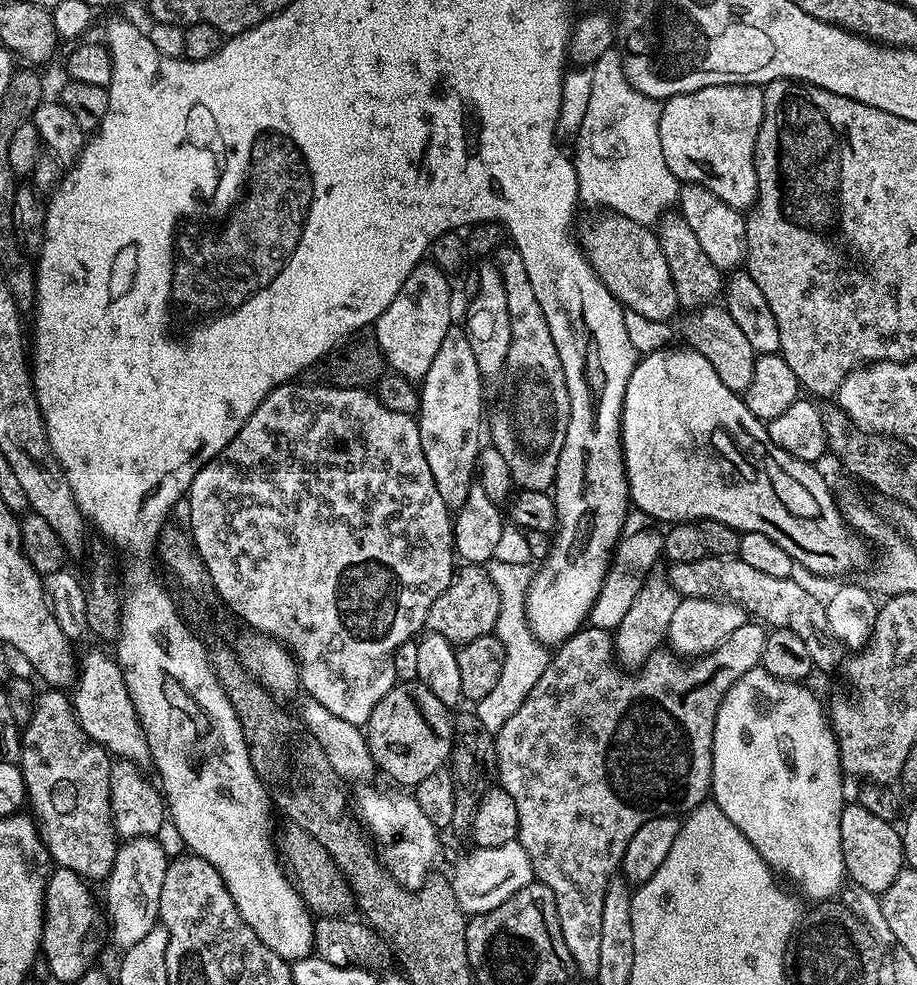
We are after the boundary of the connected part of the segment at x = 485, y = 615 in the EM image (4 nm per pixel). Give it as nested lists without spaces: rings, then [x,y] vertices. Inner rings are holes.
[[[464,564],[453,571],[450,586],[434,598],[434,606],[428,611],[427,631],[442,634],[442,638],[457,646],[482,638],[495,629],[499,605],[498,590],[487,571],[479,564]]]

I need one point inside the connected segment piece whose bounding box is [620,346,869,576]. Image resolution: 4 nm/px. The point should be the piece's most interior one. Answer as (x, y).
(693, 452)

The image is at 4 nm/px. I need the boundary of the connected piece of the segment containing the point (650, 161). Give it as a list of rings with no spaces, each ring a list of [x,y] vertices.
[[[611,50],[602,54],[591,65],[590,71],[590,103],[586,105],[586,118],[582,118],[580,132],[574,137],[579,203],[589,204],[592,210],[617,212],[619,216],[639,224],[659,225],[664,213],[677,207],[682,187],[670,166],[666,166],[666,158],[662,158],[662,142],[658,138],[661,101],[642,94],[630,84],[624,73],[623,55],[619,51]]]

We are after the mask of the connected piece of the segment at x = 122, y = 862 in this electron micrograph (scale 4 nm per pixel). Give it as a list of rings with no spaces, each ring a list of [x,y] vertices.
[[[145,838],[145,839],[129,839],[127,842],[121,843],[116,849],[116,857],[114,858],[114,866],[110,870],[108,879],[103,885],[104,888],[104,904],[108,907],[108,924],[112,927],[112,944],[117,950],[123,950],[134,946],[134,942],[141,940],[145,934],[150,934],[152,928],[157,927],[160,918],[160,899],[162,898],[162,882],[166,882],[166,870],[168,869],[168,861],[170,859],[169,853],[164,853],[164,848],[159,844],[159,839]]]

